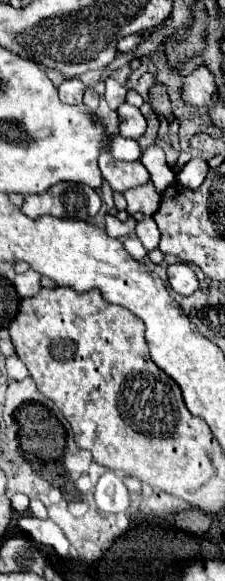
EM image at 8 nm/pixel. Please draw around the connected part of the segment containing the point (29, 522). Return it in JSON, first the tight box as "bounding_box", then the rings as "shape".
{"bounding_box":[20,516,70,556],"shape":[[[24,516],[20,518],[20,528],[28,532],[36,542],[52,546],[60,556],[68,556],[70,542],[52,520],[38,520],[34,516]]]}

